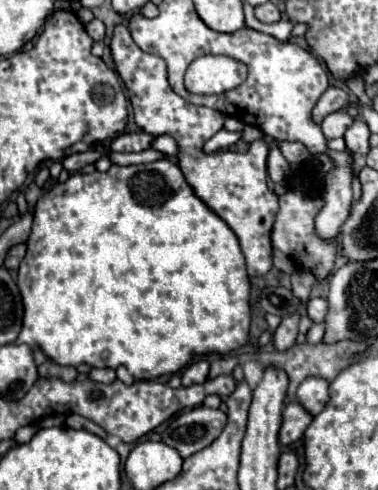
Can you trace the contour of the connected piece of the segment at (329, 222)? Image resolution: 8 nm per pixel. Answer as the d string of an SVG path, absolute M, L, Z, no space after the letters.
M328 151L328 155L334 159L336 169L326 175L322 199L324 205L316 215L316 235L322 241L332 241L336 239L342 223L346 221L352 205L352 189L350 189L350 179L352 179L352 159L348 151L336 153Z

